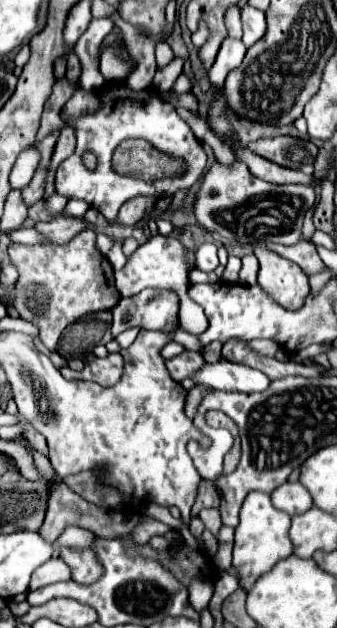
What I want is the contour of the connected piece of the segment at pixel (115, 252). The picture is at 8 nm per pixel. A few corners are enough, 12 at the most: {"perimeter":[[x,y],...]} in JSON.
{"perimeter":[[111,246],[107,260],[113,270],[121,270],[127,262],[121,248]]}

